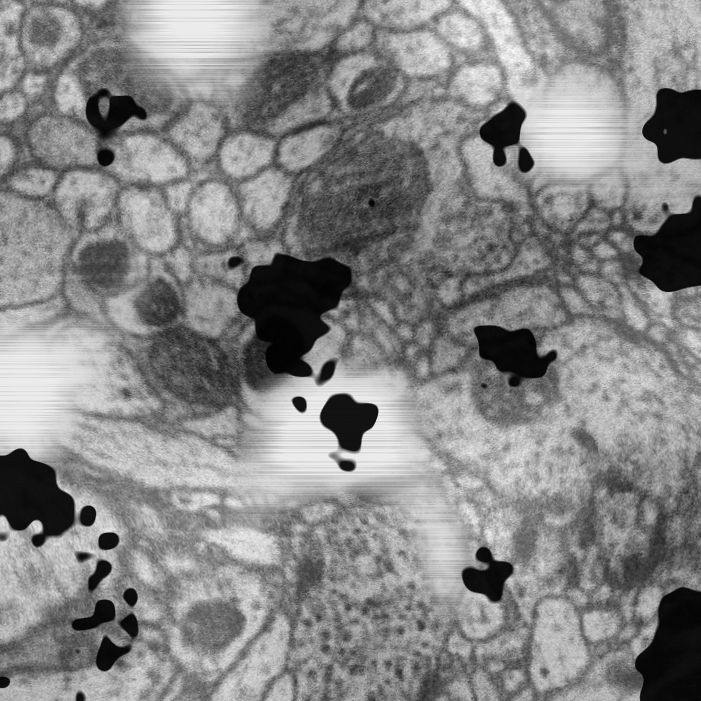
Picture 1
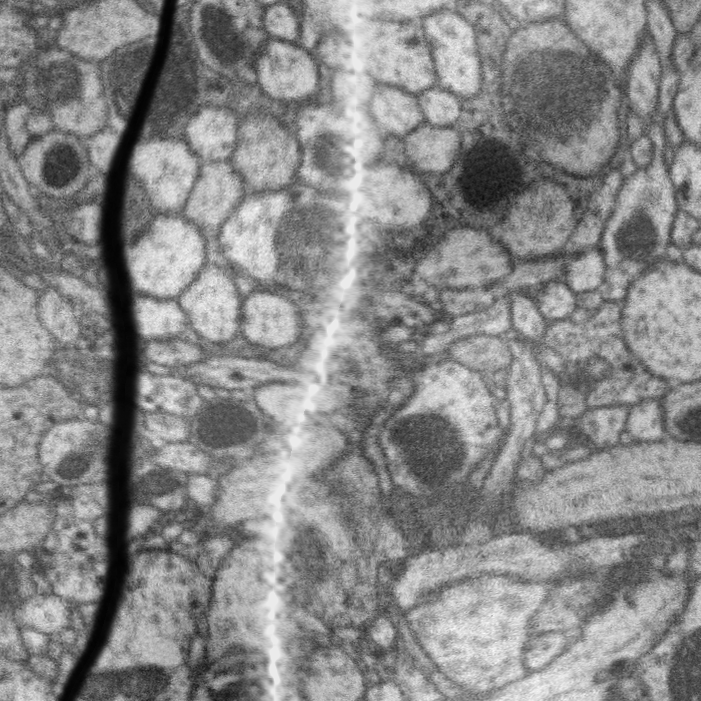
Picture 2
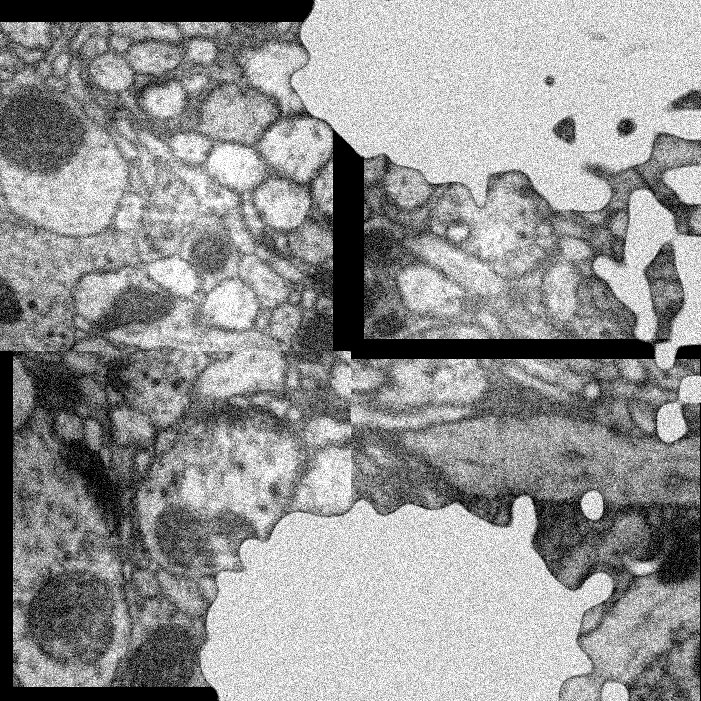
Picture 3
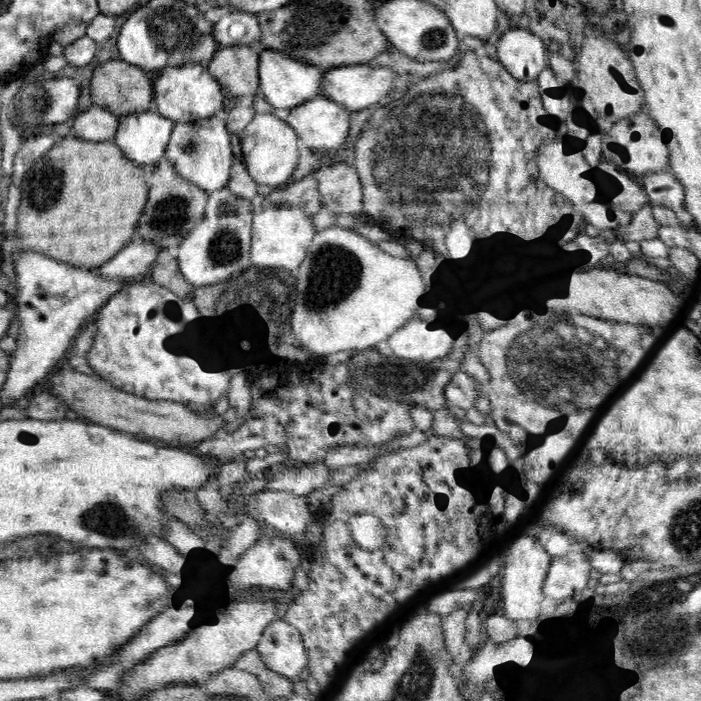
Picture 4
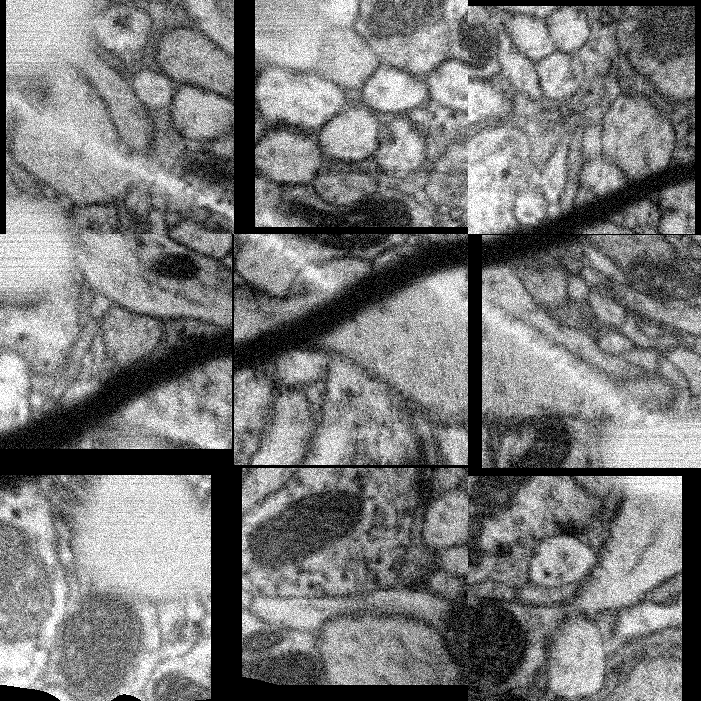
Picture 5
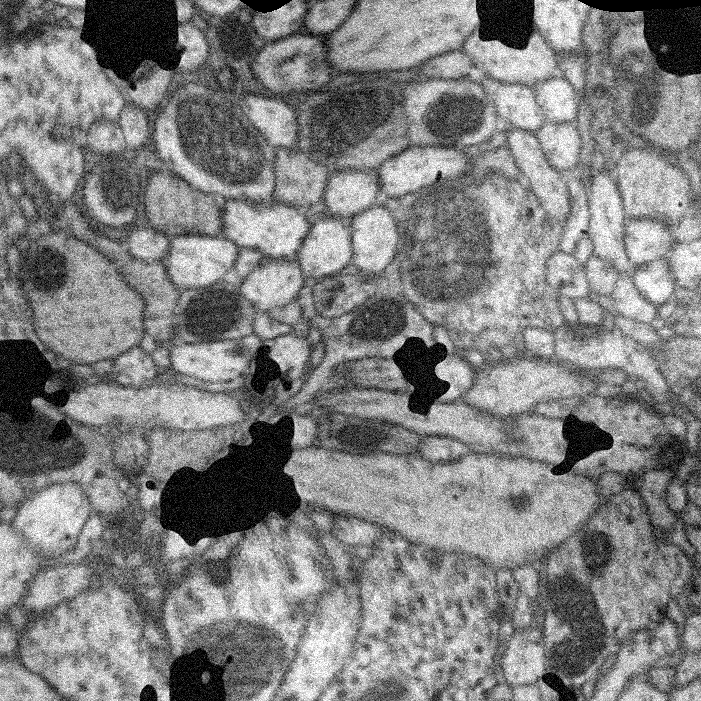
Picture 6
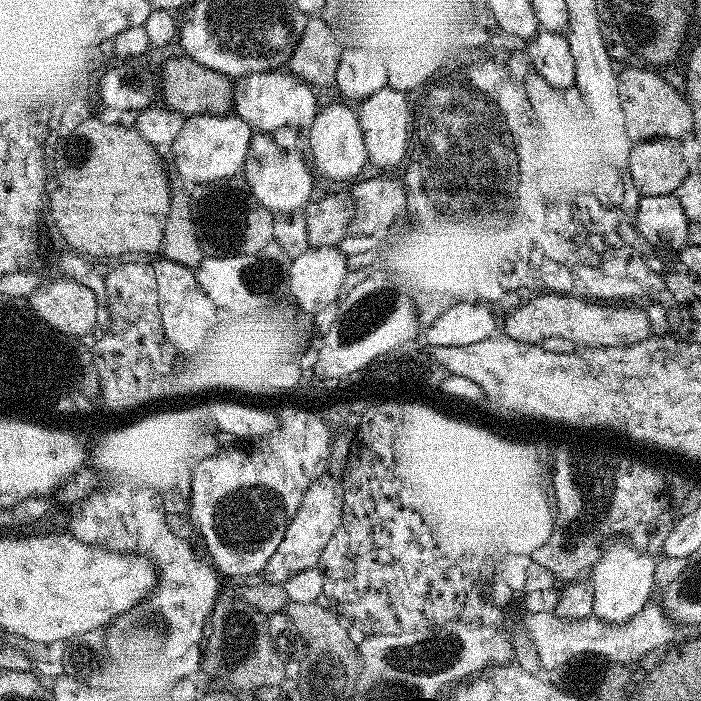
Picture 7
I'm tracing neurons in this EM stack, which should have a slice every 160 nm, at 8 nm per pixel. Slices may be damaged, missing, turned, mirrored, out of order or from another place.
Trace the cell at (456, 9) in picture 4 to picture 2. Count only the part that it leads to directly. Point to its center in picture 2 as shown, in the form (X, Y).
(397, 112)

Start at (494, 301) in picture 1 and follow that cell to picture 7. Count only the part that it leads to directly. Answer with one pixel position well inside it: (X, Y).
(580, 322)

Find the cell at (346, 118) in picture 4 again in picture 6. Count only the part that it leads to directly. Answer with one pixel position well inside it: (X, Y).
(373, 234)

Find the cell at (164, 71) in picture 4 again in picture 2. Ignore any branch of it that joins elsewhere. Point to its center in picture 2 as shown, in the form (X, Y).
(164, 262)

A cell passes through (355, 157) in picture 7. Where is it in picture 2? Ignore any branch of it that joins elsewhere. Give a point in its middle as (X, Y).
(212, 303)

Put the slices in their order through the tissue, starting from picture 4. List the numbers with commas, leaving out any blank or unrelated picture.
4, 1, 7, 6, 5, 3, 2

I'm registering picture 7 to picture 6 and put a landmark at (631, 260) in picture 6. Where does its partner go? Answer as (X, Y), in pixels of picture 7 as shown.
(636, 203)

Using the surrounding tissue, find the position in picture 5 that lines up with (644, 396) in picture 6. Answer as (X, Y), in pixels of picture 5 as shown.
(605, 273)

